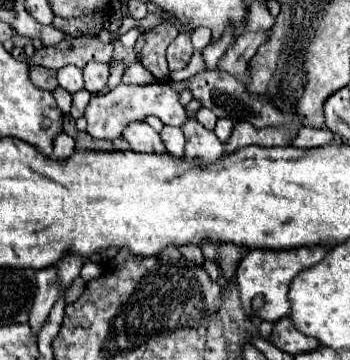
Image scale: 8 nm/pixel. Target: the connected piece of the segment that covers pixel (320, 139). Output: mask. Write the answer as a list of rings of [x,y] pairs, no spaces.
[[[302,127],[296,131],[290,145],[294,145],[294,147],[320,147],[320,145],[328,145],[332,139],[334,139],[334,133],[326,127],[322,127],[322,129]]]

